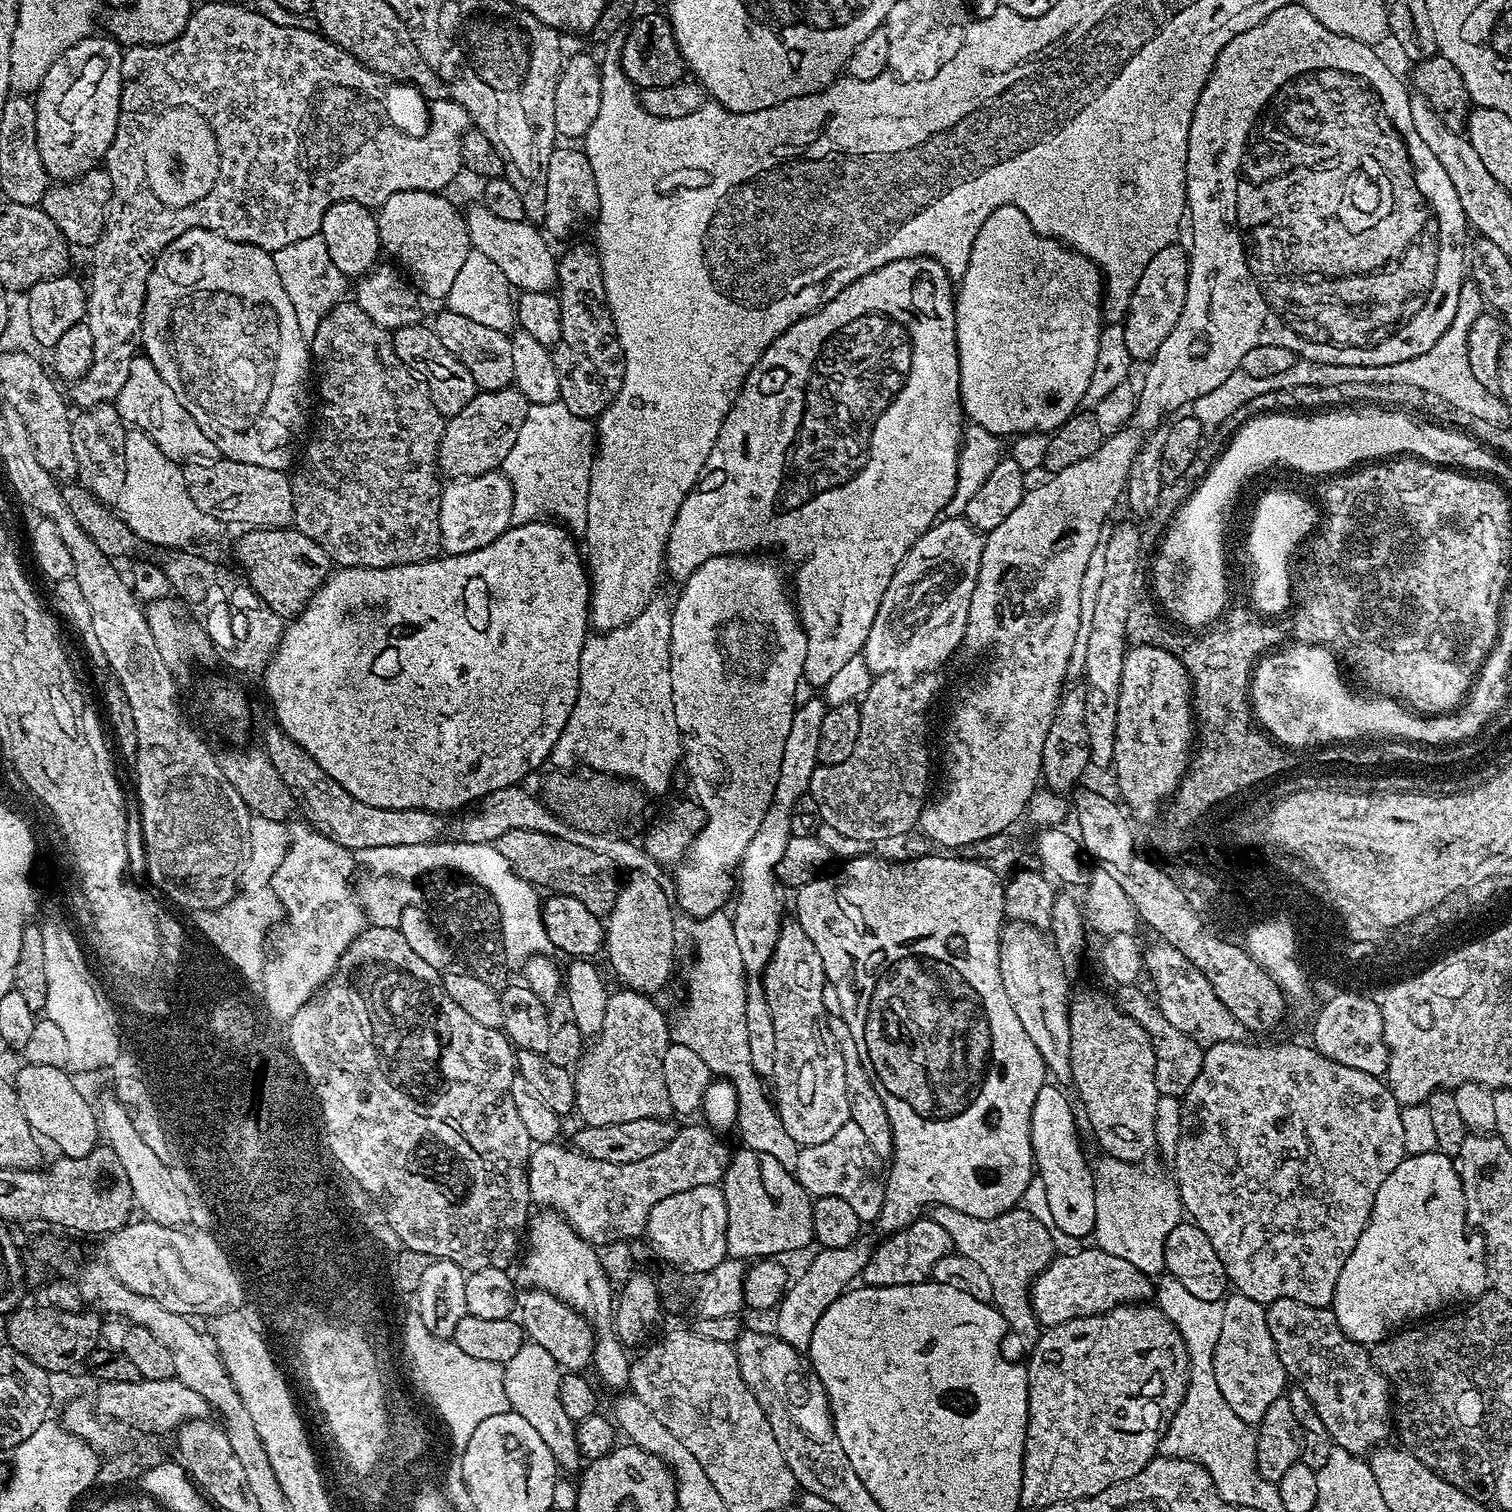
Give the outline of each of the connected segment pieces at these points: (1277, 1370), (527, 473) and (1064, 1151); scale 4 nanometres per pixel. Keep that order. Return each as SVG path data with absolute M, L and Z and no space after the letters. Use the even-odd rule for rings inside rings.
M1232 1294L1224 1300L1222 1331L1218 1333L1218 1344L1214 1346L1214 1378L1230 1410L1234 1410L1242 1422L1253 1426L1260 1423L1270 1402L1285 1395L1284 1367L1274 1350L1274 1338L1270 1338L1266 1308L1254 1302L1254 1298Z
M559 400L545 404L529 404L526 422L522 422L522 430L502 465L502 471L514 490L513 525L528 524L532 520L546 520L559 522L569 533L583 534L588 525L586 502L590 494L590 470L597 447L598 436L592 420L583 420Z
M1052 1082L1044 1083L1042 1090L1038 1090L1038 1098L1032 1111L1030 1138L1034 1172L1042 1186L1046 1186L1046 1202L1050 1202L1052 1211L1051 1227L1057 1233L1060 1231L1068 1236L1080 1236L1087 1228L1089 1231L1089 1216L1096 1210L1096 1180L1083 1150L1080 1149L1080 1138L1076 1134L1076 1116L1072 1113L1073 1101L1070 1096L1068 1101L1067 1094L1055 1086L1060 1087Z

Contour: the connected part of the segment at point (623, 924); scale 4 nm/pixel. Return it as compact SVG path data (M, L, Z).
M632 876L623 881L620 893L606 917L606 953L620 984L645 994L655 994L672 976L672 955L676 952L676 924L672 921L670 896L652 876Z

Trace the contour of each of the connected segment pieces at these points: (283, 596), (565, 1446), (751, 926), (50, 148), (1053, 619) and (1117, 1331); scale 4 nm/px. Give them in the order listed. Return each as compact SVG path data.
M294 526L248 528L236 540L236 560L248 571L247 587L283 618L295 618L310 603L313 594L328 581L334 565L314 538L306 538Z
M526 1342L518 1354L514 1354L514 1358L503 1365L503 1370L509 1409L522 1414L522 1418L526 1418L526 1422L538 1430L542 1442L550 1446L550 1454L556 1459L557 1469L564 1471L565 1468L575 1473L581 1467L582 1457L576 1441L575 1423L566 1415L566 1410L562 1410L562 1401L558 1399L558 1382L562 1369L556 1365L554 1358L550 1358L550 1354L546 1354L546 1350L542 1350L542 1346Z
M823 699L808 700L797 707L790 722L790 734L786 734L786 746L782 746L782 766L778 770L778 782L774 786L774 798L766 810L766 818L750 838L746 854L742 854L738 869L738 891L734 896L736 909L731 909L734 939L738 941L738 954L742 954L742 966L745 973L763 973L765 966L774 954L774 946L780 933L784 916L784 895L786 889L776 877L778 858L786 851L786 842L790 842L790 814L794 802L808 792L810 778L814 774L818 758L818 737L822 731L822 718L826 718L828 708Z
M93 34L67 48L46 70L46 78L34 93L38 154L42 154L42 166L53 181L77 180L107 157L114 142L124 52L115 40L104 36Z
M1289 2L1286 6L1274 10L1274 14L1270 14L1262 22L1258 22L1258 26L1254 26L1250 30L1238 34L1238 38L1230 41L1222 50L1222 54L1218 54L1216 65L1212 68L1211 74L1208 75L1206 86L1198 98L1198 106L1194 106L1194 118L1190 122L1190 138L1188 139L1186 170L1184 171L1184 186L1188 194L1186 212L1190 217L1190 224L1192 220L1192 248L1190 244L1186 302L1184 303L1182 314L1174 326L1174 330L1170 334L1166 334L1166 342L1162 342L1162 346L1156 351L1155 356L1152 357L1150 363L1147 365L1147 368L1149 367L1148 373L1144 376L1144 385L1139 385L1133 416L1129 418L1128 424L1118 430L1113 436L1105 436L1102 446L1098 446L1098 450L1094 450L1094 454L1090 454L1090 458L1086 458L1082 462L1074 462L1074 466L1063 468L1061 472L1049 475L1047 477L1049 480L1045 484L1038 485L1037 488L1029 487L1025 491L1022 502L1018 502L1018 507L1006 517L1006 522L1000 523L999 526L994 526L994 530L984 536L982 566L978 570L978 578L974 586L974 598L970 598L970 614L966 622L966 634L964 635L962 645L962 652L965 652L972 659L972 673L957 686L956 701L952 704L952 713L949 714L948 725L944 728L944 789L941 790L936 804L932 804L933 802L925 803L918 825L919 829L921 831L923 829L924 831L922 832L934 844L936 842L946 847L943 849L956 850L959 849L956 847L964 844L974 846L979 840L988 839L992 835L1007 833L1007 828L1019 816L1021 819L1025 815L1030 798L1038 790L1038 785L1042 780L1042 746L1045 745L1046 732L1050 728L1052 715L1054 715L1056 708L1059 706L1061 695L1065 691L1066 683L1064 684L1064 679L1068 676L1068 668L1071 669L1073 667L1072 655L1074 654L1074 642L1078 638L1080 603L1082 602L1082 578L1086 578L1086 566L1090 566L1090 558L1094 558L1094 550L1101 547L1102 537L1105 535L1104 523L1107 522L1108 515L1115 510L1116 503L1119 500L1121 503L1122 497L1125 495L1128 475L1130 474L1131 464L1135 460L1135 455L1138 454L1139 448L1143 446L1145 437L1151 435L1152 432L1159 429L1165 423L1164 415L1167 412L1172 412L1171 414L1179 413L1183 409L1180 408L1183 404L1184 407L1191 405L1192 401L1202 398L1202 394L1210 394L1210 390L1216 389L1217 386L1222 386L1222 382L1226 382L1226 378L1230 378L1230 374L1234 374L1241 367L1240 360L1247 361L1251 351L1258 347L1284 346L1286 350L1290 350L1301 360L1326 362L1330 366L1390 366L1394 362L1406 362L1410 358L1418 358L1418 354L1426 354L1426 350L1433 347L1434 342L1438 342L1438 338L1442 338L1442 334L1446 334L1450 322L1454 322L1454 310L1458 310L1458 294L1465 291L1466 288L1466 240L1464 244L1464 235L1470 232L1470 225L1468 219L1464 217L1462 202L1458 202L1458 193L1454 191L1454 186L1450 183L1450 177L1446 175L1446 170L1442 170L1442 165L1439 164L1438 158L1434 158L1434 154L1426 146L1426 142L1422 142L1422 138L1418 138L1418 130L1414 130L1414 121L1412 121L1410 115L1409 89L1406 87L1406 84L1406 89L1404 89L1403 82L1388 69L1387 62L1376 51L1377 49L1373 45L1363 44L1354 38L1343 36L1326 26L1322 26L1322 22L1318 22L1318 18L1314 18L1314 14L1310 14L1310 10L1306 10L1294 2Z
M1141 1302L1138 1304L1119 1304L1116 1308L1110 1309L1109 1312L1099 1312L1093 1316L1086 1318L1074 1318L1070 1322L1062 1322L1053 1328L1044 1328L1040 1336L1036 1340L1036 1345L1031 1350L1030 1355L1026 1360L1026 1371L1028 1374L1028 1425L1026 1426L1026 1442L1024 1443L1024 1461L1022 1462L1022 1490L1020 1491L1020 1506L1021 1509L1033 1508L1039 1510L1042 1507L1050 1506L1051 1504L1062 1503L1064 1500L1082 1499L1084 1497L1097 1496L1102 1494L1110 1486L1114 1486L1118 1482L1122 1482L1126 1478L1134 1478L1134 1474L1138 1474L1147 1464L1156 1459L1160 1444L1160 1435L1165 1435L1168 1422L1172 1415L1178 1410L1178 1406L1182 1402L1184 1392L1188 1388L1188 1351L1180 1338L1180 1332L1170 1322L1170 1318L1166 1318L1166 1314L1152 1302Z

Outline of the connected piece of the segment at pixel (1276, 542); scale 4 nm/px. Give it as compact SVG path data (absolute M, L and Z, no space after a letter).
M1268 492L1252 512L1252 525L1248 528L1248 556L1256 571L1252 576L1252 602L1255 606L1253 609L1258 614L1262 613L1259 615L1276 618L1276 615L1284 611L1287 613L1293 607L1294 578L1290 568L1288 572L1288 559L1292 551L1300 543L1303 545L1317 527L1318 508L1313 504L1296 492Z

